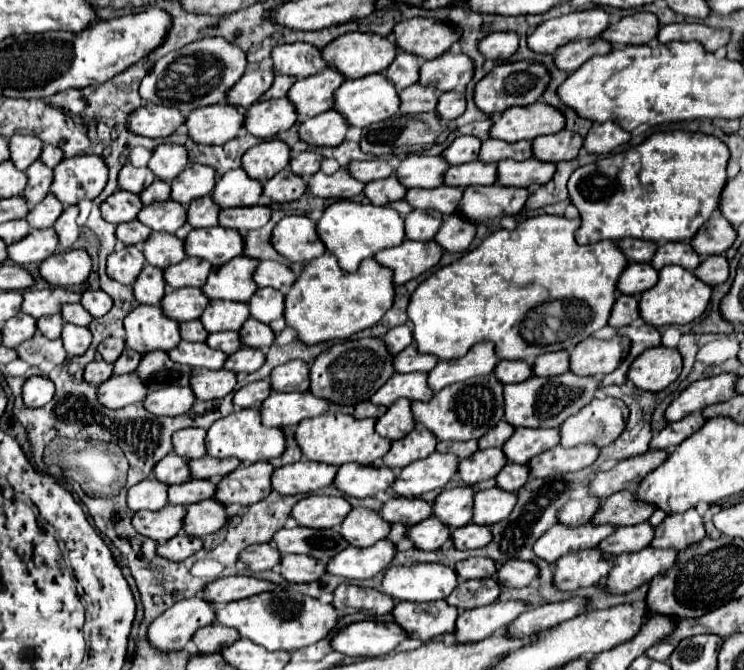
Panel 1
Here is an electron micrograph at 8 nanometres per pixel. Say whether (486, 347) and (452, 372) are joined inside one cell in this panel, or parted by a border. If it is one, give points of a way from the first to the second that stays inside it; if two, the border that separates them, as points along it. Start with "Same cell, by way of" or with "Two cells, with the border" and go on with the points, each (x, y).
Same cell, by way of (475, 366)

